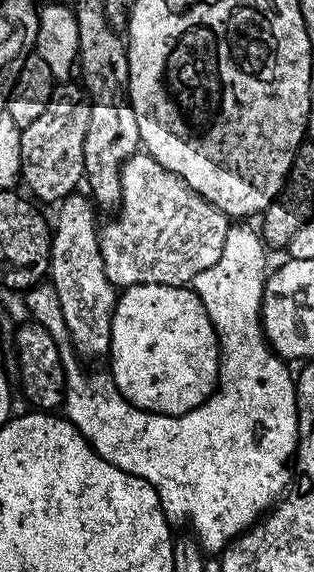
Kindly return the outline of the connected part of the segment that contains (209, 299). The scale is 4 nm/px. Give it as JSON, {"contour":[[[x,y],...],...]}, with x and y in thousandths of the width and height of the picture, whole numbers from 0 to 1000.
{"contour":[[[736,390],[726,409],[713,416],[713,437],[701,437],[701,451],[688,451],[685,462],[662,465],[662,472],[637,472],[637,479],[624,479],[624,486],[611,493],[618,510],[637,521],[637,528],[675,563],[682,580],[694,586],[701,628],[694,631],[694,677],[682,691],[662,694],[637,710],[624,710],[618,720],[592,720],[583,727],[516,727],[506,720],[475,720],[455,713],[436,713],[430,706],[408,703],[408,696],[395,696],[395,689],[382,689],[382,682],[363,673],[363,661],[347,649],[271,650],[261,645],[268,642],[264,631],[252,628],[236,614],[236,600],[217,584],[217,570],[204,570],[204,549],[191,549],[191,521],[178,521],[178,507],[169,500],[156,493],[137,493],[108,498],[102,503],[80,505],[76,510],[83,538],[96,544],[92,558],[111,566],[140,570],[153,577],[153,584],[166,584],[166,598],[178,598],[178,612],[191,612],[191,633],[204,640],[204,661],[210,663],[210,698],[204,701],[210,733],[236,740],[242,752],[255,752],[255,759],[268,759],[268,766],[299,781],[299,790],[318,794],[318,801],[357,808],[357,815],[382,815],[382,822],[420,829],[433,836],[459,836],[459,843],[481,846],[510,871],[516,892],[525,895],[532,909],[545,913],[605,909],[608,920],[618,921],[611,935],[631,946],[631,953],[643,956],[646,967],[656,969],[672,969],[669,965],[682,965],[682,969],[704,967],[707,960],[736,951],[755,937],[768,937],[777,930],[793,930],[898,872],[930,839],[930,806],[939,802],[949,781],[949,726],[943,724],[936,657],[930,650],[911,645],[920,643],[914,631],[901,629],[850,601],[847,584],[834,579],[834,516],[847,505],[847,484],[854,481],[854,467],[847,469],[847,446],[854,446],[854,441],[834,425],[831,411],[812,400],[806,406],[783,392],[793,390]]]}

